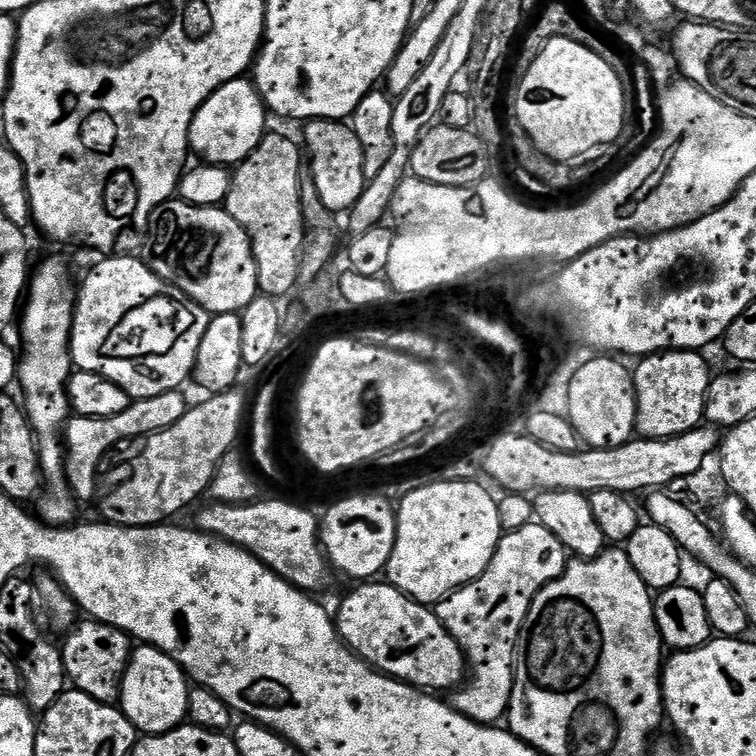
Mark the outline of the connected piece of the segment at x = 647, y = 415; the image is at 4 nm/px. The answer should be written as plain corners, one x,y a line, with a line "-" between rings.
669,350
645,356
634,368
636,390
636,432
650,440
681,436
701,427
704,420
706,394
713,378
699,351

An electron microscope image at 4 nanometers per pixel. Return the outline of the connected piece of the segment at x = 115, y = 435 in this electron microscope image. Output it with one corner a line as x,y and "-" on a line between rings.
177,390
166,394
154,394
154,398
133,400
129,408
122,410
122,414
114,414
110,418
73,415
62,436
66,441
66,479
77,501
97,499
96,475
100,472
100,463
119,440
128,440
131,436
147,438
174,426
174,422
178,422
178,418
182,418
182,414
186,414
190,407
190,400
187,400
184,394
183,391

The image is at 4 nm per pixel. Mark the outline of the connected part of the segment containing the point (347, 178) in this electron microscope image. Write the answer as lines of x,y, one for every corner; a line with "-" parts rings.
313,120
305,128
308,129
304,132
303,143
307,155
308,152
312,155
310,175
314,178
314,186
318,186
322,202
333,214
347,213
356,205
358,198
362,198
366,183
362,142
358,142
354,130
347,123
339,120

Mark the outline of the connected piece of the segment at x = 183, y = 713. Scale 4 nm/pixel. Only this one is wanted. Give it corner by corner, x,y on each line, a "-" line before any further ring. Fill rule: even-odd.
140,646
132,653
132,659
128,662
128,669
124,675
124,681
122,682
122,694
120,695
120,703
118,705
121,712
126,714
126,718
136,728
137,733
144,736
157,736
163,732
169,732
175,728
180,727
181,724
188,720
188,693
190,691
190,681
183,668
176,663
174,658
170,658
161,648
154,648
151,646

